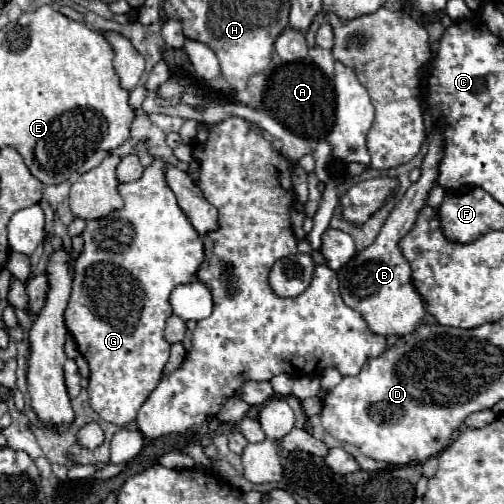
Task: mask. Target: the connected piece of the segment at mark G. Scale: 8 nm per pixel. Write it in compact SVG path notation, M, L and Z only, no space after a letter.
M154 159L150 167L144 169L144 175L138 181L132 183L120 183L118 185L118 193L124 199L124 207L120 211L114 211L102 219L96 221L86 221L86 229L82 233L84 237L84 249L80 253L80 257L74 263L74 283L72 283L72 295L70 295L70 303L66 309L66 327L68 333L74 337L80 355L88 361L90 365L90 385L88 385L88 395L90 395L90 405L92 409L108 423L114 423L118 427L126 427L128 423L134 421L138 409L142 407L142 403L148 399L148 395L154 391L154 387L158 385L162 371L168 363L168 355L170 355L170 343L164 339L164 325L166 319L172 315L172 307L170 307L170 293L178 287L178 285L186 285L196 281L196 271L204 259L204 251L202 251L202 239L198 235L198 231L192 227L192 223L188 221L188 217L182 213L182 209L176 203L174 193L170 191L170 187L164 181L164 161L162 159Z

